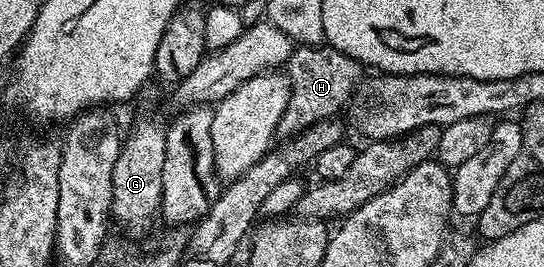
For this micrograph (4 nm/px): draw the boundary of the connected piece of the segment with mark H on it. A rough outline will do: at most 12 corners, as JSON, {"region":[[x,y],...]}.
{"region":[[329,45],[295,46],[278,135],[335,118],[364,79]]}

